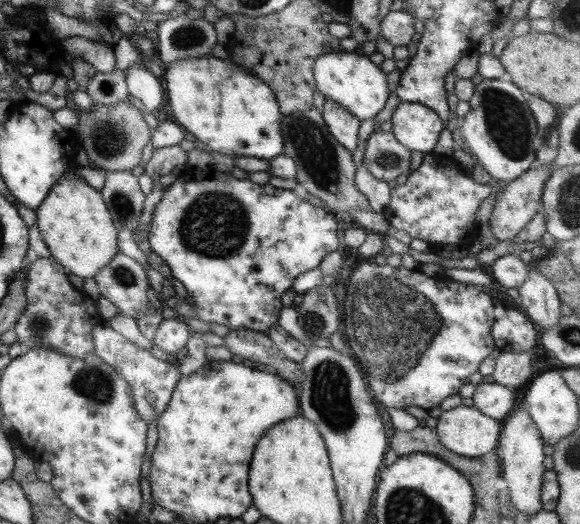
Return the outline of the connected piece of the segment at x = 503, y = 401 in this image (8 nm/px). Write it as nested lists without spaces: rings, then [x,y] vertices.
[[[495,382],[479,383],[471,399],[475,410],[495,421],[503,421],[503,417],[513,409],[513,393]]]

